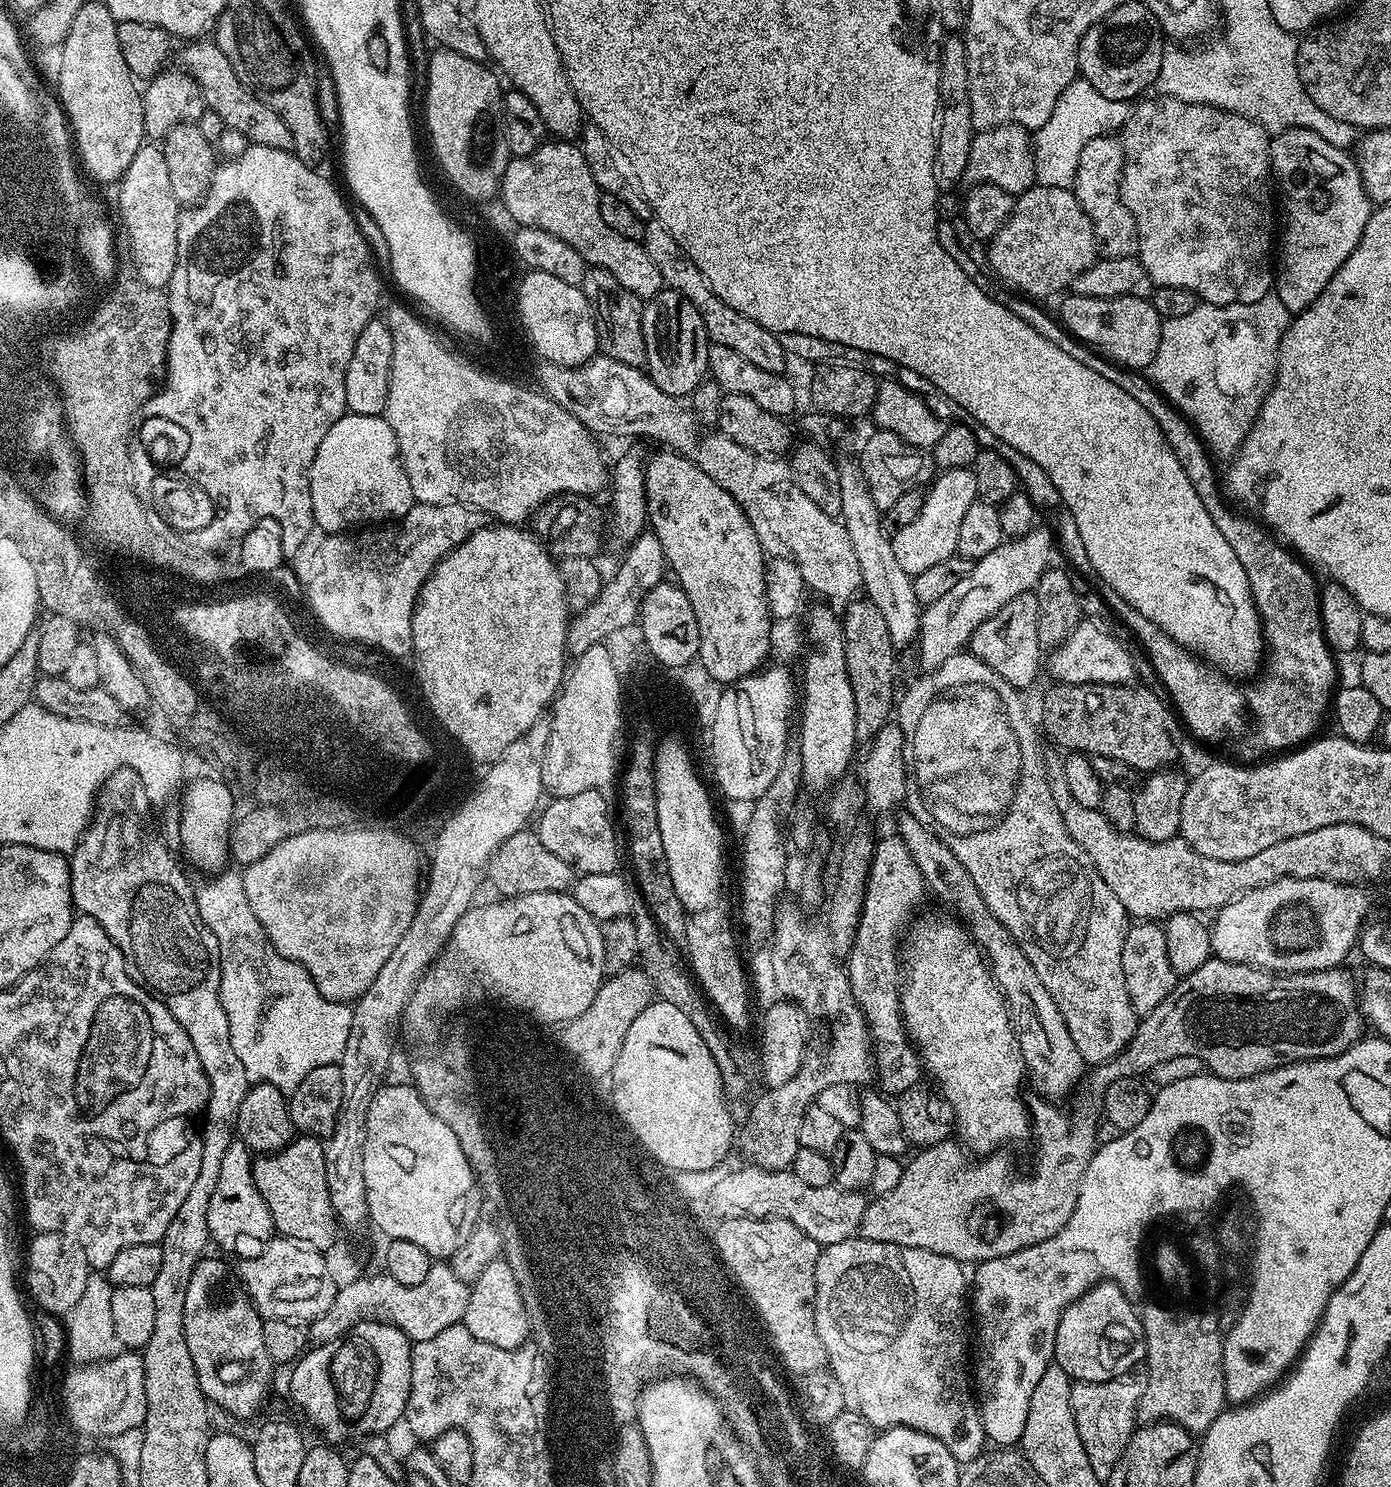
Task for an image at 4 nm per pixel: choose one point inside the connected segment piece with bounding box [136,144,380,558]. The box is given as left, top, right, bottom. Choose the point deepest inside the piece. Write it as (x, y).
(273, 282)

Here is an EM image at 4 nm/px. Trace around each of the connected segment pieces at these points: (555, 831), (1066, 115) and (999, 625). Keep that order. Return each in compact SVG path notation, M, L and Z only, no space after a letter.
M592 789L570 797L552 798L548 800L548 805L543 805L538 816L538 835L542 846L546 846L550 854L558 854L562 862L568 863L580 874L616 872L619 869L620 856L622 860L621 845L620 848L616 845L618 828L614 823L614 812L613 809L612 812L608 809L608 800L604 796L603 791Z
M1082 78L1074 79L1066 90L1054 102L1054 111L1050 113L1050 119L1046 126L1035 129L1032 153L1036 159L1036 184L1045 188L1066 188L1073 182L1078 174L1078 157L1082 155L1082 149L1090 138L1098 138L1109 131L1108 108L1110 101L1090 82Z
M1035 591L1018 594L1002 610L998 610L978 630L974 630L970 641L971 655L977 656L998 678L1010 682L1017 690L1025 690L1036 680L1036 675L1042 672L1042 649L1038 642L1038 598Z

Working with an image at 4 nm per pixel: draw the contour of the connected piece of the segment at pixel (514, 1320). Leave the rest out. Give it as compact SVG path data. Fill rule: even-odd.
M504 1258L490 1262L482 1274L472 1281L468 1293L468 1305L463 1321L466 1330L490 1346L502 1346L502 1350L525 1347L529 1339L526 1307L519 1292L518 1281Z

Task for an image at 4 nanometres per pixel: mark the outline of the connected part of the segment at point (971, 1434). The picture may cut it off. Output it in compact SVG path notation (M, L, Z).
M863 1238L843 1240L837 1244L829 1244L823 1249L816 1267L816 1297L814 1298L814 1326L818 1326L818 1338L822 1338L822 1346L826 1346L829 1364L834 1378L842 1385L842 1394L846 1394L847 1411L862 1414L873 1429L909 1428L922 1434L930 1434L954 1454L956 1463L963 1466L985 1451L986 1437L982 1430L982 1418L977 1397L970 1387L970 1356L968 1360L968 1328L964 1325L964 1308L966 1312L966 1268L959 1260L946 1258L942 1254L934 1254L921 1248L894 1246L886 1242L870 1242Z

